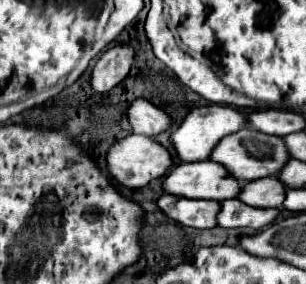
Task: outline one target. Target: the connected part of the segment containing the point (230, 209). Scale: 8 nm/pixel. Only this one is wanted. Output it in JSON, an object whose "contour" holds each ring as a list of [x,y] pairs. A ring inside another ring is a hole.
{"contour":[[[223,200],[217,216],[217,226],[261,230],[263,226],[271,224],[277,214],[277,208],[251,208],[239,200]]]}

